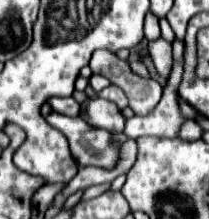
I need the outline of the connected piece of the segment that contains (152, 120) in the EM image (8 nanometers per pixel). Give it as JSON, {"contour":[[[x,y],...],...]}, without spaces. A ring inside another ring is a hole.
{"contour":[[[174,41],[172,47],[172,71],[168,77],[168,83],[164,87],[162,99],[160,103],[148,113],[148,115],[134,115],[132,119],[126,121],[126,129],[124,133],[130,139],[138,139],[142,135],[160,135],[160,137],[178,137],[178,131],[182,127],[182,123],[186,121],[186,117],[182,115],[178,101],[176,101],[176,93],[178,93],[178,85],[182,79],[182,41]]]}

